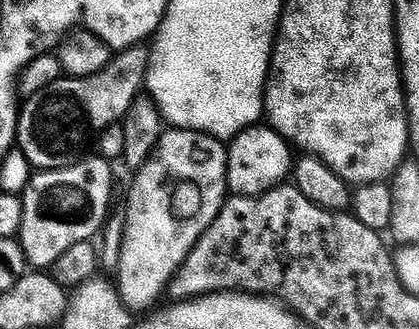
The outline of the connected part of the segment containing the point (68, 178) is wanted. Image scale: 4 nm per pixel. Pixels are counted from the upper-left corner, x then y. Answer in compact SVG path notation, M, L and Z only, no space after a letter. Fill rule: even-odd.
M92 157L56 171L32 174L21 193L23 212L17 236L32 268L50 269L65 249L96 238L94 235L102 229L111 203L111 167L108 160Z

